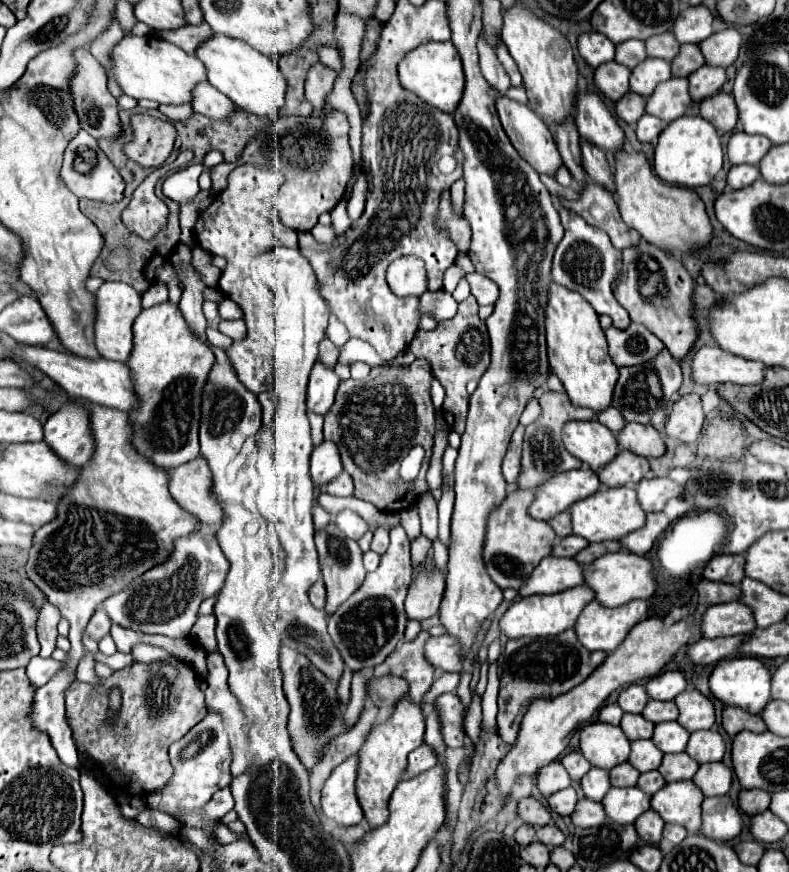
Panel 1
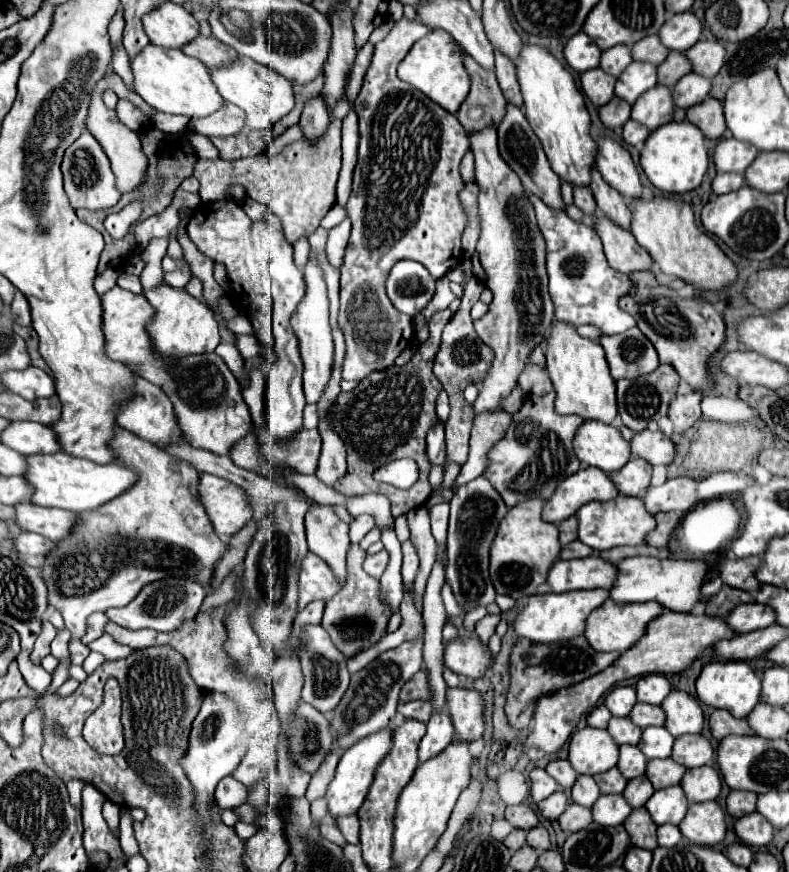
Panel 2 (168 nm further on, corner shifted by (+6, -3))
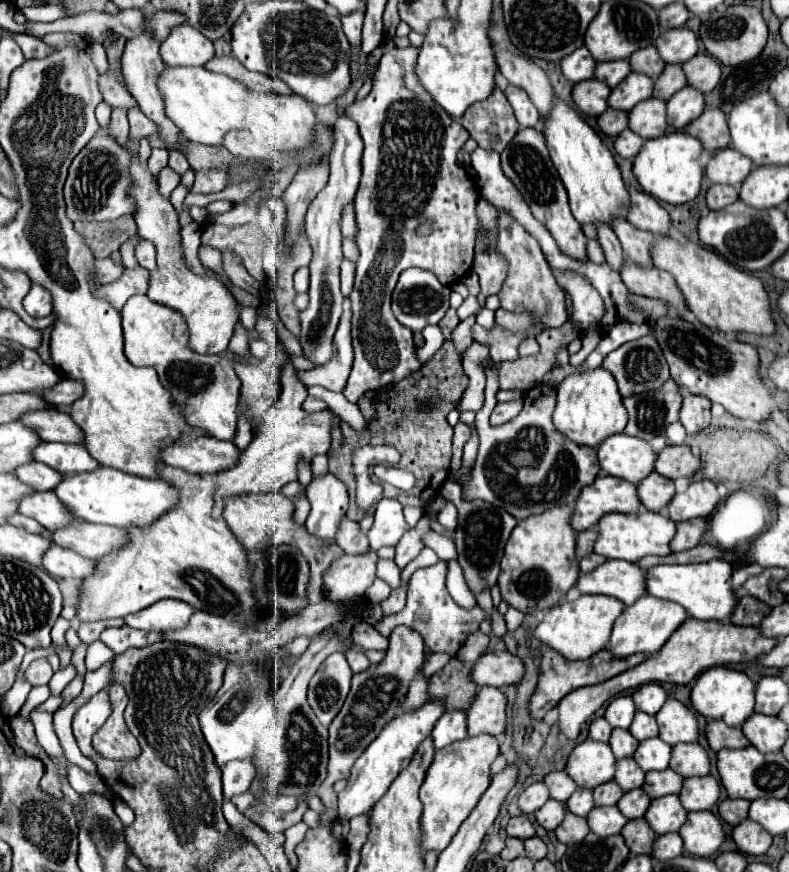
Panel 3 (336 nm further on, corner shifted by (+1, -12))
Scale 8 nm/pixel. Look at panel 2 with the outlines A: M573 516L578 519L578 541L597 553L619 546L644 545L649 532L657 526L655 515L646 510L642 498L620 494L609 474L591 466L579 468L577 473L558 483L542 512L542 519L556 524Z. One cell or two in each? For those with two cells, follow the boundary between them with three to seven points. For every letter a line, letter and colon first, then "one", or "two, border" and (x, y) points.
A: two, border (619, 494), (613, 499), (590, 500), (576, 512), (576, 515)

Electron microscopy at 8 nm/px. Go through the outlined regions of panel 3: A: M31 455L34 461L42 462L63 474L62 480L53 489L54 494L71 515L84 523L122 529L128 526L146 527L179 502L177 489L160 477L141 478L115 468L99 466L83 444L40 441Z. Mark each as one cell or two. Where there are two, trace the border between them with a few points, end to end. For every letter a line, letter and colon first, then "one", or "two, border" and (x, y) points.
A: two, border (99, 466), (90, 471), (78, 471), (63, 475)

